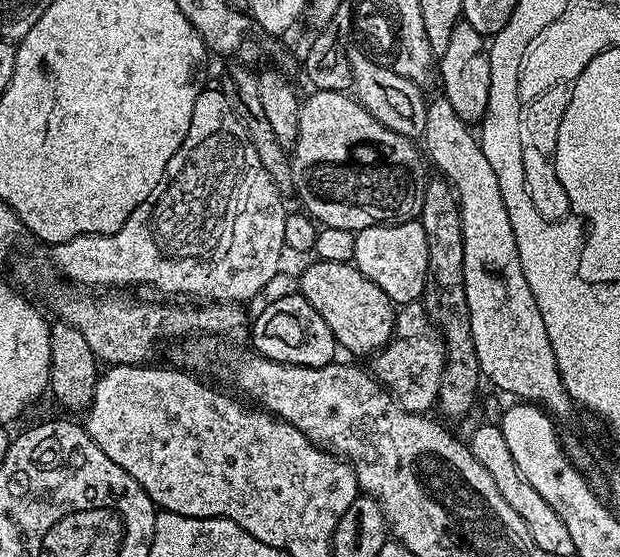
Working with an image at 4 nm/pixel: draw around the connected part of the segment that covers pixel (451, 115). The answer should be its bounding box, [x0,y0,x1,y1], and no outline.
[421,97,576,420]

